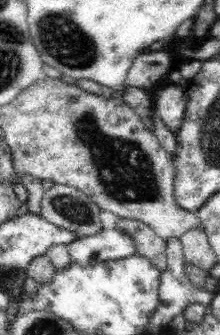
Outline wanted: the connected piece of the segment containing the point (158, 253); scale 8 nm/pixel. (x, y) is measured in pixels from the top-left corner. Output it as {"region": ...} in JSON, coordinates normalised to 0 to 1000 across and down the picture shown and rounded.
{"region":[[[545,651],[523,678],[595,707],[636,767],[668,767],[732,812],[759,800],[759,722],[682,675],[618,654]]]}

